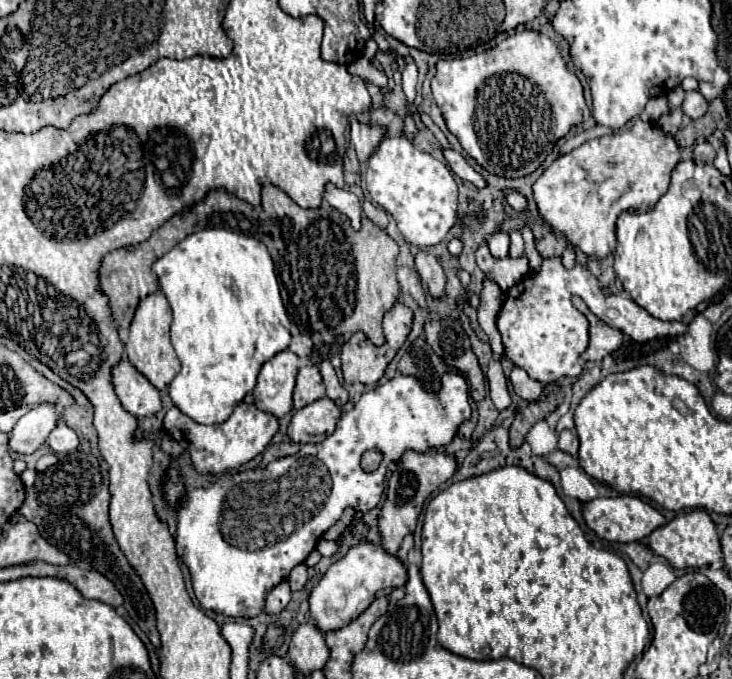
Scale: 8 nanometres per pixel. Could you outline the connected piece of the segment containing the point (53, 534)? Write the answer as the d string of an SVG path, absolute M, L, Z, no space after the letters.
M72 451L60 457L60 461L46 471L36 475L34 487L26 489L26 501L20 507L20 513L32 521L40 535L54 547L62 549L72 557L78 567L98 569L102 575L110 577L124 595L124 607L132 619L146 631L148 639L156 649L160 649L160 635L156 629L156 611L154 605L128 559L118 547L118 541L112 533L108 519L108 481L100 473L100 461L94 455Z

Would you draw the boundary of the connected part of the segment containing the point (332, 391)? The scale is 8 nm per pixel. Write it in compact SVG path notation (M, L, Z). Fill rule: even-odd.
M322 361L320 363L320 373L324 377L324 385L326 385L326 395L340 407L344 407L348 403L348 391L340 385L334 367L330 365L330 361Z

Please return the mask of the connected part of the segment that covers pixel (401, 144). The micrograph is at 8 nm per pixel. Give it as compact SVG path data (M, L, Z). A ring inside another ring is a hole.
M406 137L380 143L378 151L368 159L366 183L372 201L384 207L398 223L406 241L418 249L440 243L456 221L456 183L450 169L432 155L418 151Z

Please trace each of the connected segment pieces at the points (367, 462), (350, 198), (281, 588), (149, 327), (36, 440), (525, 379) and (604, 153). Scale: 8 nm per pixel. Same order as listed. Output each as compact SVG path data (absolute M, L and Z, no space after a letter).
M372 449L372 451L366 451L366 453L362 455L360 467L362 467L366 473L370 473L370 471L374 471L374 469L380 465L380 461L382 461L382 455Z
M326 185L324 191L324 201L328 201L336 211L348 215L348 219L352 221L352 227L358 231L360 229L360 219L362 219L362 205L358 201L358 197L346 189L338 189L336 185Z
M288 581L278 583L278 585L268 593L268 597L266 597L266 609L264 609L264 611L270 613L270 615L278 615L278 613L288 605L290 597L292 597L292 591L290 591L290 587L288 587Z
M152 293L150 297L140 301L140 305L136 309L136 317L130 325L130 337L126 343L128 361L160 391L166 391L170 381L180 371L180 361L170 343L170 323L172 323L172 309L170 309L166 295Z
M34 405L10 433L8 447L10 451L16 451L20 455L34 453L50 435L50 431L60 421L62 413L56 409L56 405Z
M520 367L512 369L510 383L512 383L516 395L526 399L526 401L536 401L542 395L542 387L544 387L540 381L528 377L528 373L524 369L520 369Z
M636 121L630 129L612 135L602 135L586 141L578 149L560 155L532 185L538 213L552 225L556 233L562 233L578 251L588 257L604 259L616 247L616 219L622 211L646 213L654 209L658 199L668 191L670 173L680 161L680 147L672 135L662 133L654 123Z

